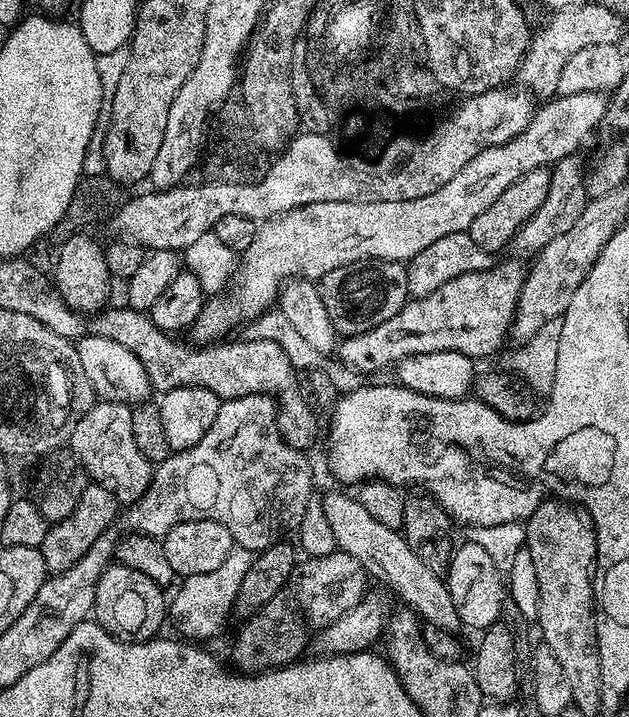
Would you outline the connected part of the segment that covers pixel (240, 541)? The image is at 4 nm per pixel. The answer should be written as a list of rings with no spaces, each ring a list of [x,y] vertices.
[[[262,392],[254,394],[246,394],[239,396],[233,400],[225,400],[218,410],[218,418],[214,418],[214,423],[210,425],[210,430],[206,430],[206,434],[202,434],[202,438],[198,438],[196,444],[190,444],[181,447],[179,450],[173,451],[164,461],[157,463],[152,470],[152,481],[147,490],[142,494],[142,498],[138,498],[134,503],[127,505],[122,512],[122,520],[124,516],[124,524],[129,533],[139,534],[141,536],[155,536],[162,538],[174,526],[178,526],[187,520],[217,520],[222,522],[222,526],[226,526],[232,535],[233,545],[244,548],[253,554],[261,552],[264,548],[269,548],[272,544],[277,543],[281,539],[280,536],[287,528],[295,529],[299,525],[302,514],[306,514],[306,506],[308,501],[313,497],[312,492],[312,468],[308,465],[308,460],[303,451],[299,448],[291,448],[289,444],[285,444],[280,429],[276,426],[276,414],[278,405],[273,397],[265,396]]]

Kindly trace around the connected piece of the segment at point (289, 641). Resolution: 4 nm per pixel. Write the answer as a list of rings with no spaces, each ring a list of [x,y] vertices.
[[[276,597],[266,603],[247,620],[237,634],[230,650],[231,664],[242,674],[271,671],[295,663],[305,652],[306,630],[303,619],[283,601]]]

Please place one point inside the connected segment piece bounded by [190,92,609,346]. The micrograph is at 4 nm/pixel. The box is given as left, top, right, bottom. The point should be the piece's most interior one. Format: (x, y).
(348, 230)

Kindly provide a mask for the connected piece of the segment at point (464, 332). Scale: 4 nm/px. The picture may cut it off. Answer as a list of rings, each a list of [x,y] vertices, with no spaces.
[[[504,260],[491,268],[466,272],[442,282],[438,290],[409,299],[390,318],[343,337],[338,344],[340,360],[356,372],[391,369],[403,356],[438,350],[461,352],[473,358],[488,356],[504,344],[518,294],[524,285],[525,269],[516,260]]]

